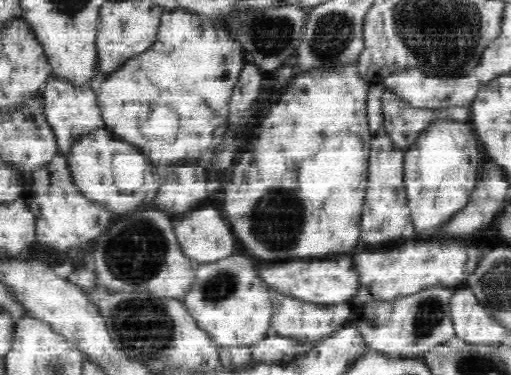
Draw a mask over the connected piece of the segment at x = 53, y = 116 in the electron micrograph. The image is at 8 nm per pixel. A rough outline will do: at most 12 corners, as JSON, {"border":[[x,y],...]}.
{"border":[[50,72],[42,89],[48,123],[66,154],[74,136],[100,127],[90,80]]}

